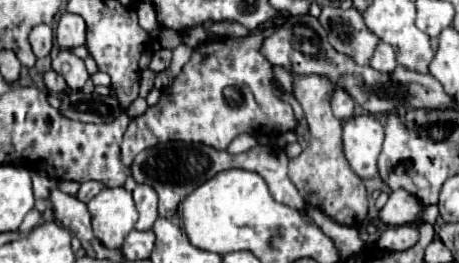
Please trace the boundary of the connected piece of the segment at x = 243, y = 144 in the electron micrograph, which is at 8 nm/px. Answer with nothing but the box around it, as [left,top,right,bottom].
[227,135,257,153]

